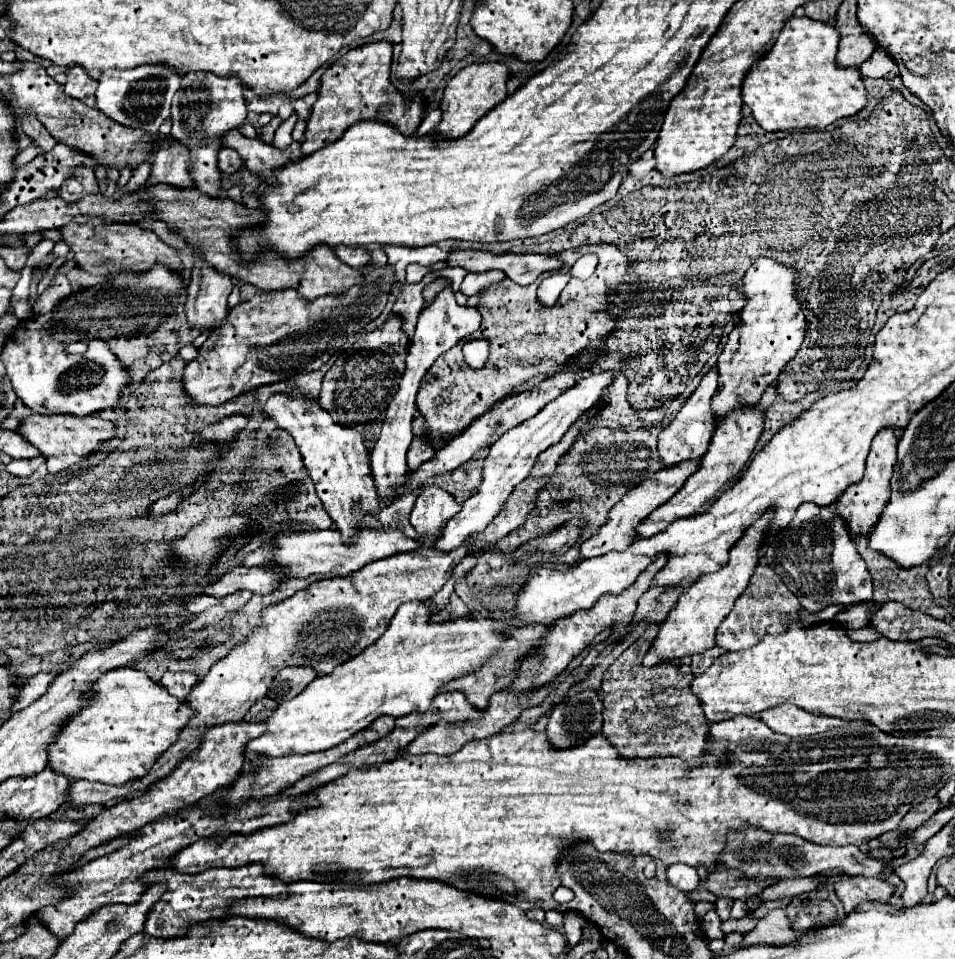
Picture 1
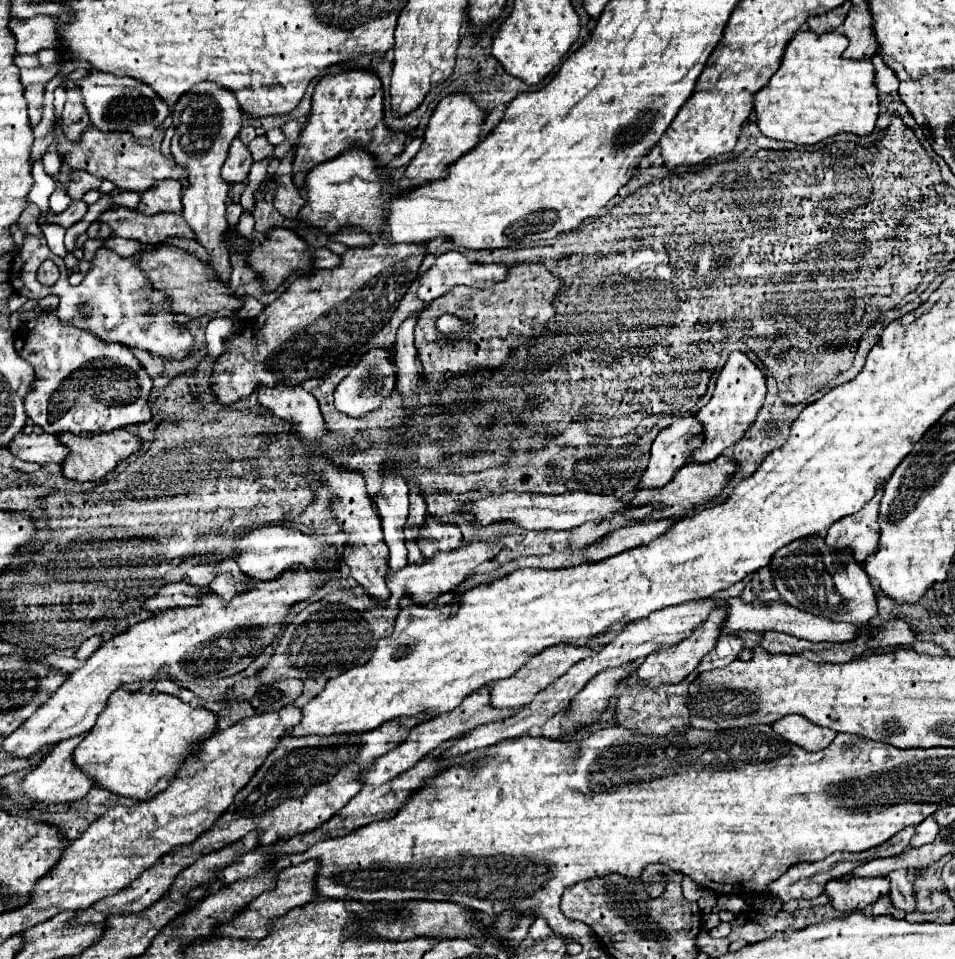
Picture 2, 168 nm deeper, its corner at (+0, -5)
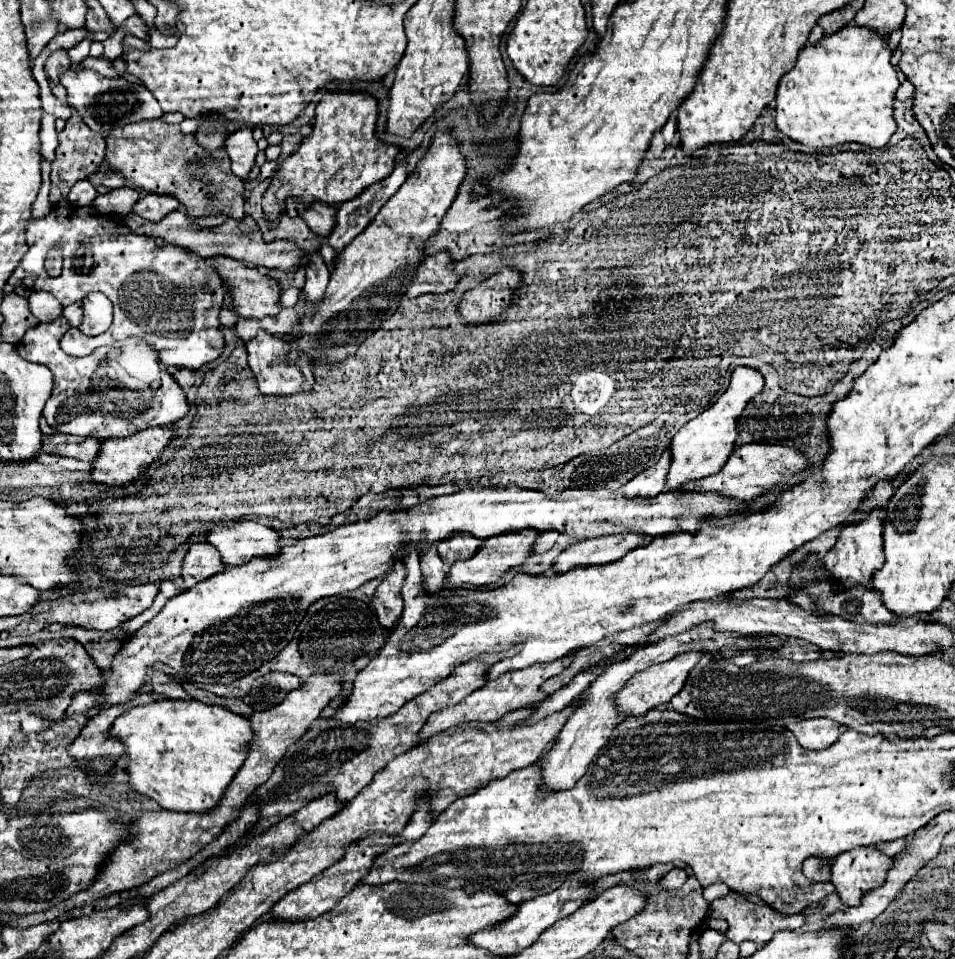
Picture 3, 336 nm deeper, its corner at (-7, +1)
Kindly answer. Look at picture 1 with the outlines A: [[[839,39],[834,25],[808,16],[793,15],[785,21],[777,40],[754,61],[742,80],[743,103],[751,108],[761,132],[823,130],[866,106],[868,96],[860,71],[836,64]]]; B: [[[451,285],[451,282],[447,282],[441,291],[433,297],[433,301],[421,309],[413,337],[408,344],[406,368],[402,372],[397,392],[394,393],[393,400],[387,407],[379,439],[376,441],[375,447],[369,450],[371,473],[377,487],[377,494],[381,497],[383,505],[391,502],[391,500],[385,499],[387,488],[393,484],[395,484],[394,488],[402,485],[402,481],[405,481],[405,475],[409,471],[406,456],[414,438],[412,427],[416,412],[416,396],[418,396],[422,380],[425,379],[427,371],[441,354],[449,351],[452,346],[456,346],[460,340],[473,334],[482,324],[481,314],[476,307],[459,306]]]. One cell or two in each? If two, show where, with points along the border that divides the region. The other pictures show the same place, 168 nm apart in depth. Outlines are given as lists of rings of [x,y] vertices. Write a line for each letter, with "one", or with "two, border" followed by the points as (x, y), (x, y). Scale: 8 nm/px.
A: one
B: one

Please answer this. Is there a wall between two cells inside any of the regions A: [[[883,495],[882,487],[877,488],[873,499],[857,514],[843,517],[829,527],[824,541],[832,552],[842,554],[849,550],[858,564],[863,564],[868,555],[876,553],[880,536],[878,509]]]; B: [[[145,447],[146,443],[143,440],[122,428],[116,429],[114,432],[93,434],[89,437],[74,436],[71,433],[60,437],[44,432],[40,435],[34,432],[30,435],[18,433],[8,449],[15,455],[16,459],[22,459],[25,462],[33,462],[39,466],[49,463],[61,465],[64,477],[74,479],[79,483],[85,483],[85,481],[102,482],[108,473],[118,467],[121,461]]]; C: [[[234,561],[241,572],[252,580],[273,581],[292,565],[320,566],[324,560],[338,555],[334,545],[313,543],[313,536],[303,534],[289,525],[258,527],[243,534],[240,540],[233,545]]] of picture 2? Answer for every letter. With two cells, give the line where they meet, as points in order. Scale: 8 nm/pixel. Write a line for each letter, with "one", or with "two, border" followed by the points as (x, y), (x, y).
A: one
B: two, border (59, 437), (60, 442), (68, 450), (68, 455), (62, 465)
C: one

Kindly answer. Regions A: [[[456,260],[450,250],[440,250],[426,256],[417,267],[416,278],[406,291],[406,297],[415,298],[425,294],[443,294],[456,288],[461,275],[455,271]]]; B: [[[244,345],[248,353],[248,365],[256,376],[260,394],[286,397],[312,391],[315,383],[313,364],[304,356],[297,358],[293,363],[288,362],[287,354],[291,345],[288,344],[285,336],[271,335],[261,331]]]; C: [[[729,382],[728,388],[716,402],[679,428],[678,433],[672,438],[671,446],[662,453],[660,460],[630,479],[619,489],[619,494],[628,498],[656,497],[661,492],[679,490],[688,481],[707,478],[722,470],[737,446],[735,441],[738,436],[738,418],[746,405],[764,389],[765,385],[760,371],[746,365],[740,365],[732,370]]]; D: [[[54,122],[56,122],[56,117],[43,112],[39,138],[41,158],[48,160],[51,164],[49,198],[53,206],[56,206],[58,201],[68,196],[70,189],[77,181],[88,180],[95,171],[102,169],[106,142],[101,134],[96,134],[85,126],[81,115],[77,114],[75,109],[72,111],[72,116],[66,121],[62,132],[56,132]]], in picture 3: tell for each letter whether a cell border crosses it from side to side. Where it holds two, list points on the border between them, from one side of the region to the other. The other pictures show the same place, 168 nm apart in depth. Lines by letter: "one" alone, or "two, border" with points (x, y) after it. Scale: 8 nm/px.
A: one
B: one
C: two, border (671, 446), (668, 470), (664, 477), (665, 491)
D: two, border (59, 133), (55, 149), (51, 164)

